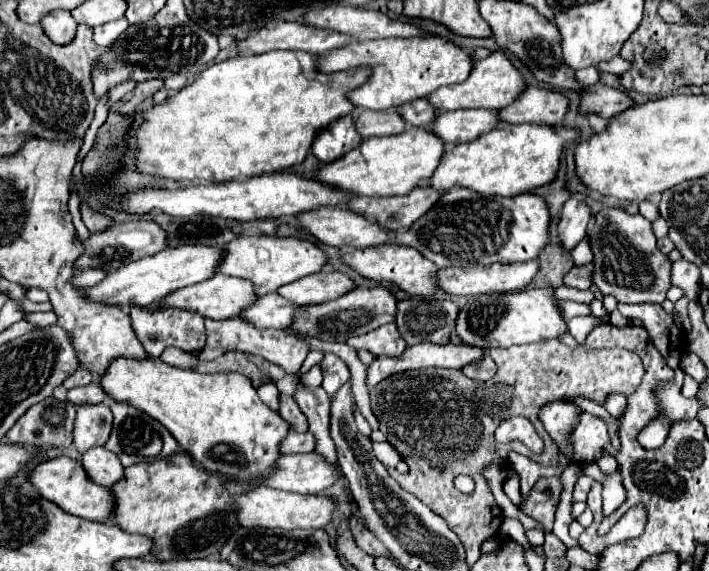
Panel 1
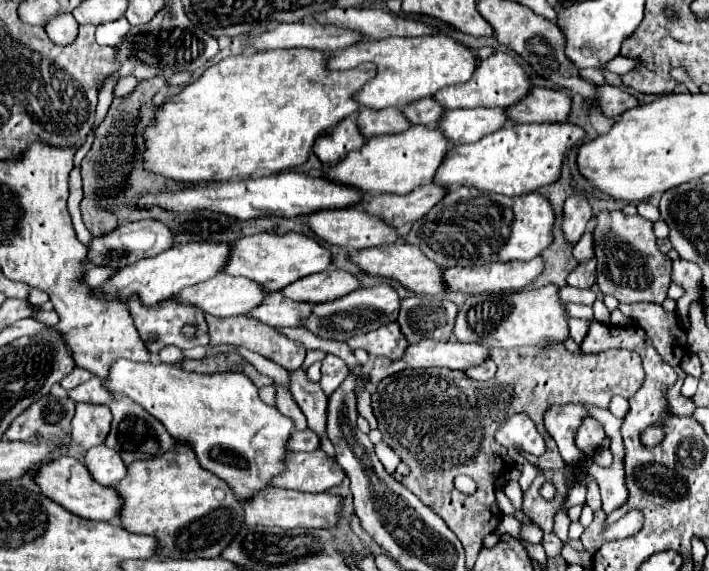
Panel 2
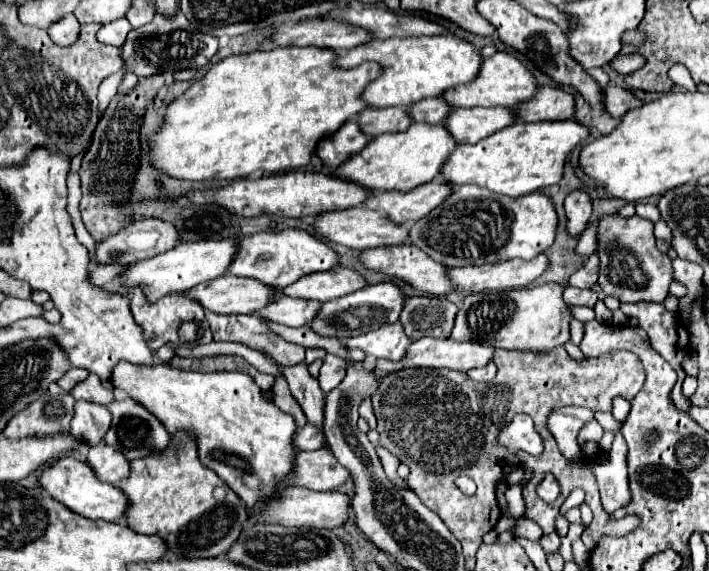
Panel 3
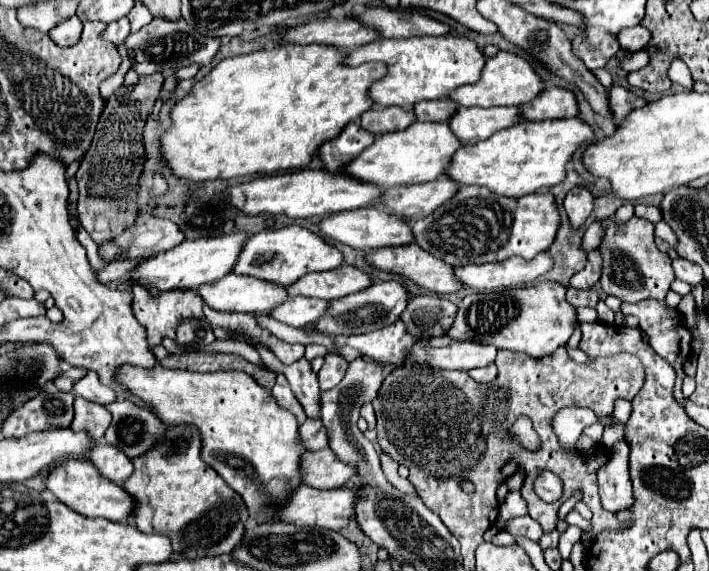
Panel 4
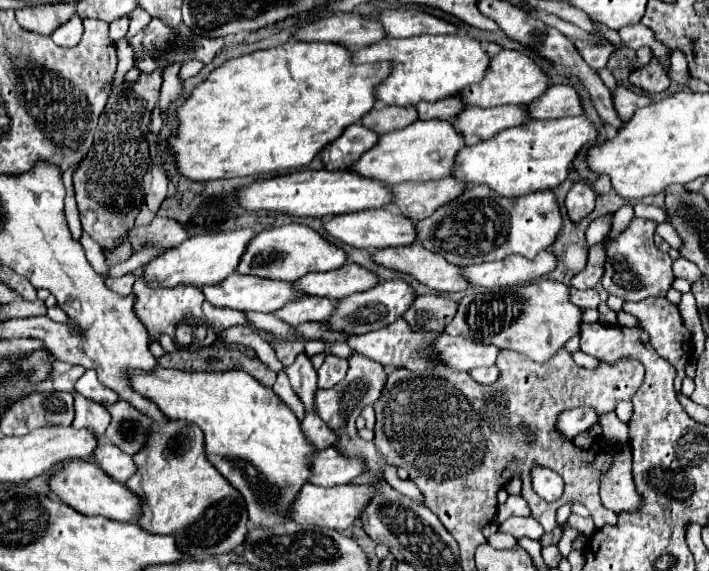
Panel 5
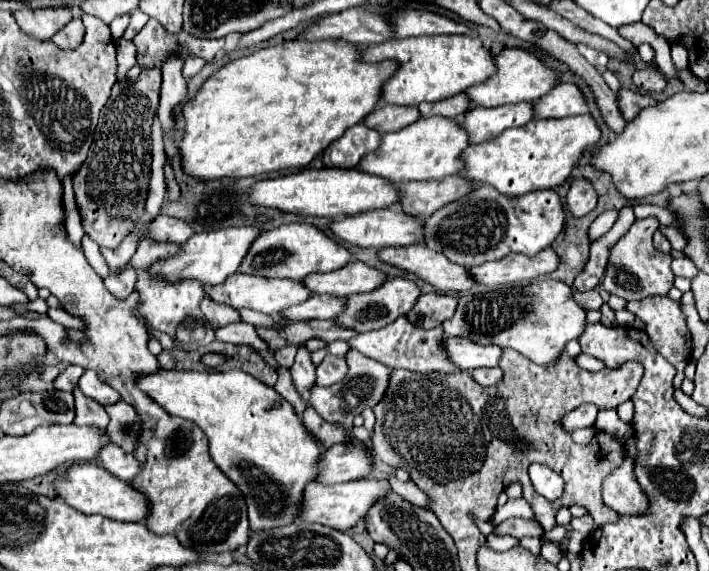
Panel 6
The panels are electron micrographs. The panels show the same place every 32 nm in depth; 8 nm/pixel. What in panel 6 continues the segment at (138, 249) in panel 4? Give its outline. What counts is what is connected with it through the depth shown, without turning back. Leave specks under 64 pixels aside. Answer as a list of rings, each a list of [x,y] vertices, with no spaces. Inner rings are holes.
[[[156,216],[148,236],[154,240],[170,240],[176,244],[184,244],[184,240],[190,240],[194,236],[194,232],[192,228],[188,228],[186,220],[176,220],[172,216]]]

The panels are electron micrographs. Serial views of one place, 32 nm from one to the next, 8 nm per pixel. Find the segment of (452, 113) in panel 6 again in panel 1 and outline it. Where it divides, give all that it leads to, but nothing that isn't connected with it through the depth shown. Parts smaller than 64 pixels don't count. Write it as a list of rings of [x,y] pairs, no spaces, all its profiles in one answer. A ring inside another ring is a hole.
[[[416,100],[416,102],[404,104],[398,112],[402,114],[402,118],[406,118],[408,124],[422,126],[422,128],[430,128],[438,114],[438,110],[428,100]]]

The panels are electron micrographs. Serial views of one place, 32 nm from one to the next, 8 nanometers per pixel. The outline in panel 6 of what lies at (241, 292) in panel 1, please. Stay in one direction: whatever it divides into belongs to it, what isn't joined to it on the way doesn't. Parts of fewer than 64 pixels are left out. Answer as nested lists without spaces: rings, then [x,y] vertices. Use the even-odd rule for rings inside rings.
[[[236,272],[236,276],[228,276],[224,284],[212,286],[210,290],[206,290],[206,294],[220,304],[228,304],[234,308],[252,308],[270,316],[280,314],[284,308],[290,308],[290,304],[302,304],[302,300],[308,300],[312,296],[312,292],[308,292],[308,288],[304,288],[304,282],[300,280],[268,280],[262,276],[248,276],[242,272]]]

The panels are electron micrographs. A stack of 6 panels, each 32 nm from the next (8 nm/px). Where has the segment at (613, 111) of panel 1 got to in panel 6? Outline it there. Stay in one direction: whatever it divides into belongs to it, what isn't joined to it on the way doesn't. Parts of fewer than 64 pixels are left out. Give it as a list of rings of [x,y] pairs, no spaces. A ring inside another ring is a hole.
[[[622,88],[618,94],[618,106],[620,106],[620,112],[626,120],[634,120],[642,108],[648,108],[654,104],[656,104],[656,100],[652,96],[638,94],[638,92],[632,92],[626,88]]]

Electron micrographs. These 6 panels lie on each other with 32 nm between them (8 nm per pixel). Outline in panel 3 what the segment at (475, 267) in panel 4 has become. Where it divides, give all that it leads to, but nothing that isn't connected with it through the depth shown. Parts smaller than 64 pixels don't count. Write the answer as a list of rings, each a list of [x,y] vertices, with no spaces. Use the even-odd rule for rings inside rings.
[[[540,254],[532,260],[512,258],[508,262],[450,268],[450,278],[456,290],[504,292],[532,284],[540,274],[548,270],[548,266],[550,266],[548,256]]]

